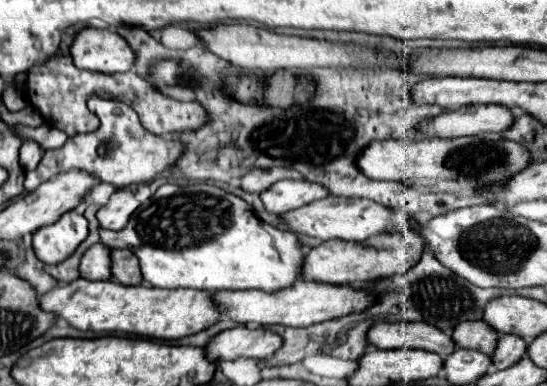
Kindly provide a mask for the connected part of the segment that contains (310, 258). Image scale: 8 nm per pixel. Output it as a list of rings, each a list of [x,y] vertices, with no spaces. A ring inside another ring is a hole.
[[[403,224],[395,232],[383,232],[381,236],[371,236],[365,242],[347,242],[347,240],[327,240],[311,248],[305,256],[301,276],[303,280],[329,282],[329,284],[349,284],[365,286],[365,282],[375,282],[379,278],[391,278],[395,274],[405,274],[409,268],[419,262],[423,250],[427,248],[425,240],[419,234],[419,228]]]

